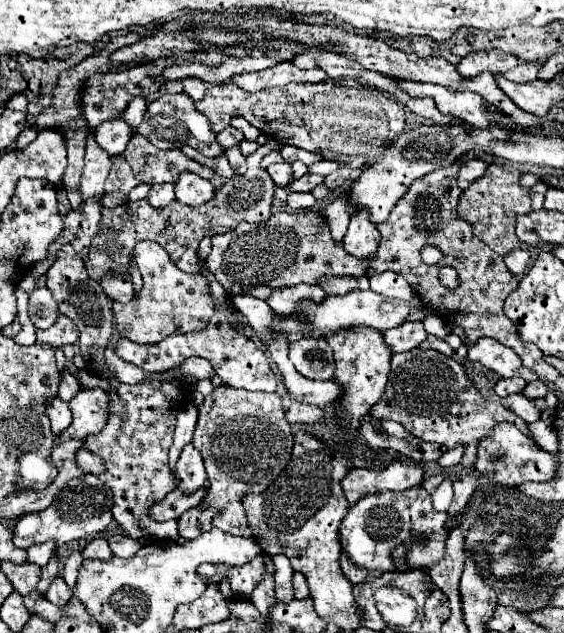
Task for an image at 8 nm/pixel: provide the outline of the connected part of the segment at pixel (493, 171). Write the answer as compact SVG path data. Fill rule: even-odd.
M490 163L486 173L476 179L468 189L462 191L458 201L458 215L472 225L472 231L476 237L480 237L492 251L498 255L506 255L508 251L514 251L522 247L520 239L516 239L514 225L516 217L530 211L530 195L528 189L524 189L520 181L520 171L512 165L498 165Z

